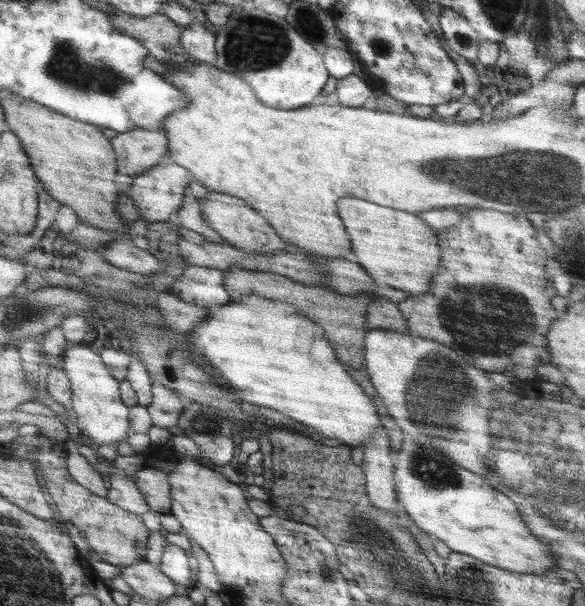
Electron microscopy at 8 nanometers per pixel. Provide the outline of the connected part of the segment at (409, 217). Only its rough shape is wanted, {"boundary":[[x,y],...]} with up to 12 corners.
{"boundary":[[339,198],[353,254],[382,286],[422,295],[439,240],[415,214]]}

